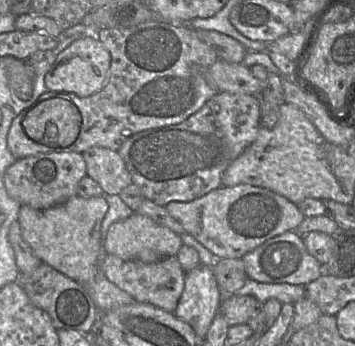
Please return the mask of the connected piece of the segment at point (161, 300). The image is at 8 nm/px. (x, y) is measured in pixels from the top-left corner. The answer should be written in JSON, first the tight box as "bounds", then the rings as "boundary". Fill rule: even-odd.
{"bounds":[100,254,185,313],"boundary":[[[107,254],[100,263],[100,269],[110,282],[131,295],[137,302],[151,304],[167,312],[174,313],[184,290],[185,271],[176,256],[147,264]]]}

